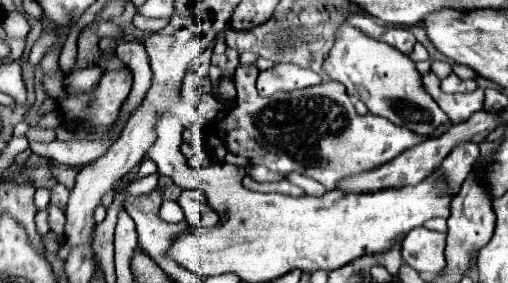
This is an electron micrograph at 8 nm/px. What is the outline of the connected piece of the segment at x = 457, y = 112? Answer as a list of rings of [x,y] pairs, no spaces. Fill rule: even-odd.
[[[429,73],[423,77],[423,85],[427,93],[437,101],[437,105],[449,115],[451,123],[461,123],[471,117],[471,113],[477,113],[483,109],[483,89],[475,89],[473,93],[455,93],[447,95],[439,87],[439,79],[435,73]]]

